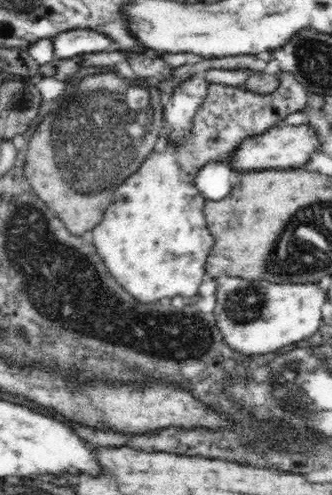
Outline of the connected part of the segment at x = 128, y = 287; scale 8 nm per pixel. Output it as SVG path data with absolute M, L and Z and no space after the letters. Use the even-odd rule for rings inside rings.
M282 71L278 72L278 75L278 86L276 87L276 90L270 94L256 94L255 92L244 90L241 87L223 85L220 83L210 83L207 88L207 95L205 96L204 102L196 111L194 118L192 118L192 123L194 123L194 126L192 126L192 134L184 138L186 139L186 142L184 142L184 144L170 144L167 142L166 130L171 126L166 126L166 122L164 122L162 124L162 130L160 130L160 136L158 136L158 140L156 141L156 144L154 144L154 148L151 150L149 157L146 158L146 160L140 165L140 168L138 168L134 174L130 175L130 178L126 178L125 181L122 181L118 185L118 188L113 192L112 202L106 207L106 212L103 214L102 222L99 222L92 229L93 245L95 246L95 249L98 250L97 253L99 254L100 258L104 260L106 268L110 270L110 274L116 278L116 282L118 282L118 284L120 284L120 286L122 286L122 288L128 292L128 294L132 294L134 298L138 298L140 302L156 302L156 300L162 300L162 298L174 298L174 296L184 296L184 298L188 298L188 296L194 296L194 294L198 294L198 288L200 288L204 278L206 258L209 257L215 240L213 235L209 233L207 227L205 214L203 213L205 198L196 188L196 174L198 174L198 170L200 170L202 166L210 162L227 162L227 160L231 157L231 154L237 149L237 146L241 145L242 141L245 141L247 138L265 133L268 129L276 126L278 121L292 116L292 114L296 114L298 111L302 112L302 110L305 109L305 106L307 105L308 92L304 86L297 81L297 78L294 77L293 74Z

